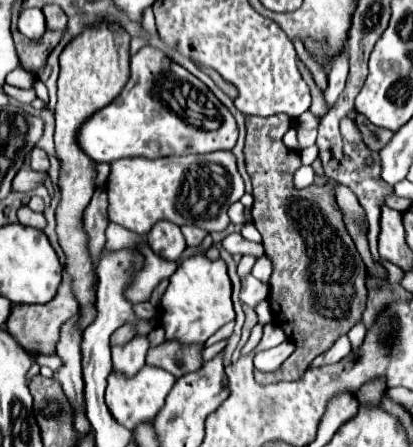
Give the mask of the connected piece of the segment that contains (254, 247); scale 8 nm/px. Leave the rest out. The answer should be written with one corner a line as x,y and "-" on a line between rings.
233,233
233,235
227,235
221,243
231,255
240,254
240,255
253,255
256,258
264,255
264,248
262,244
253,243
250,241
245,241
239,233

